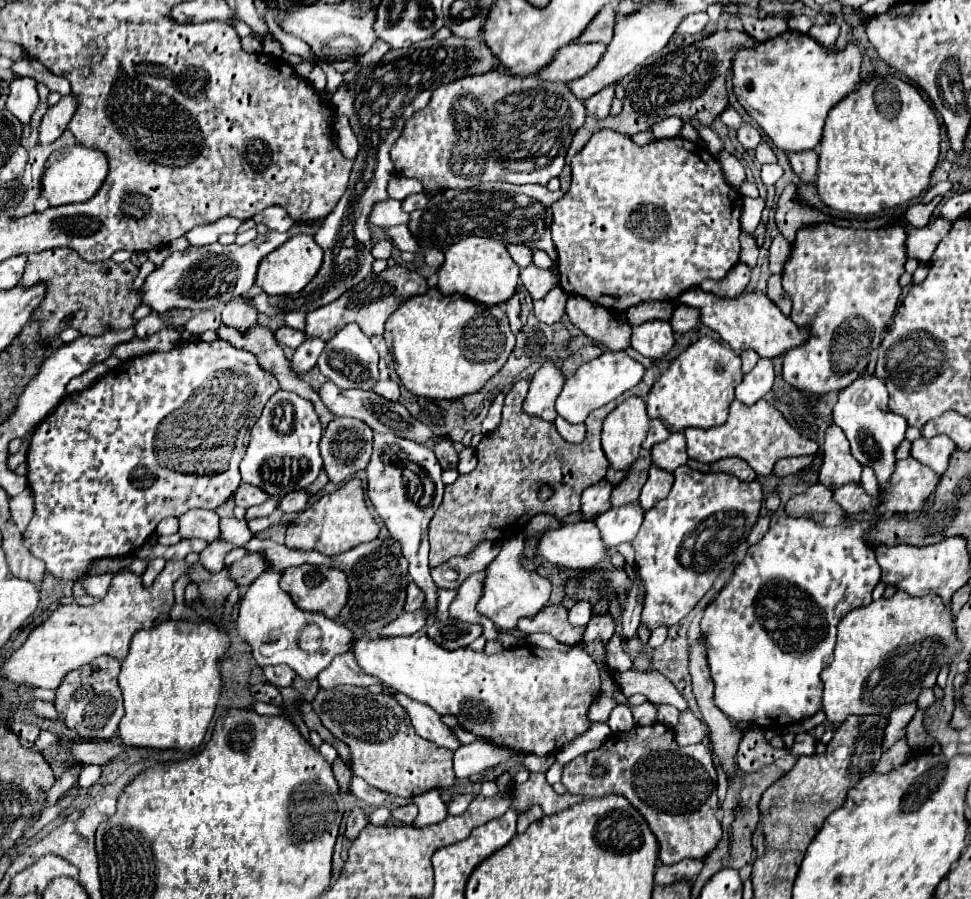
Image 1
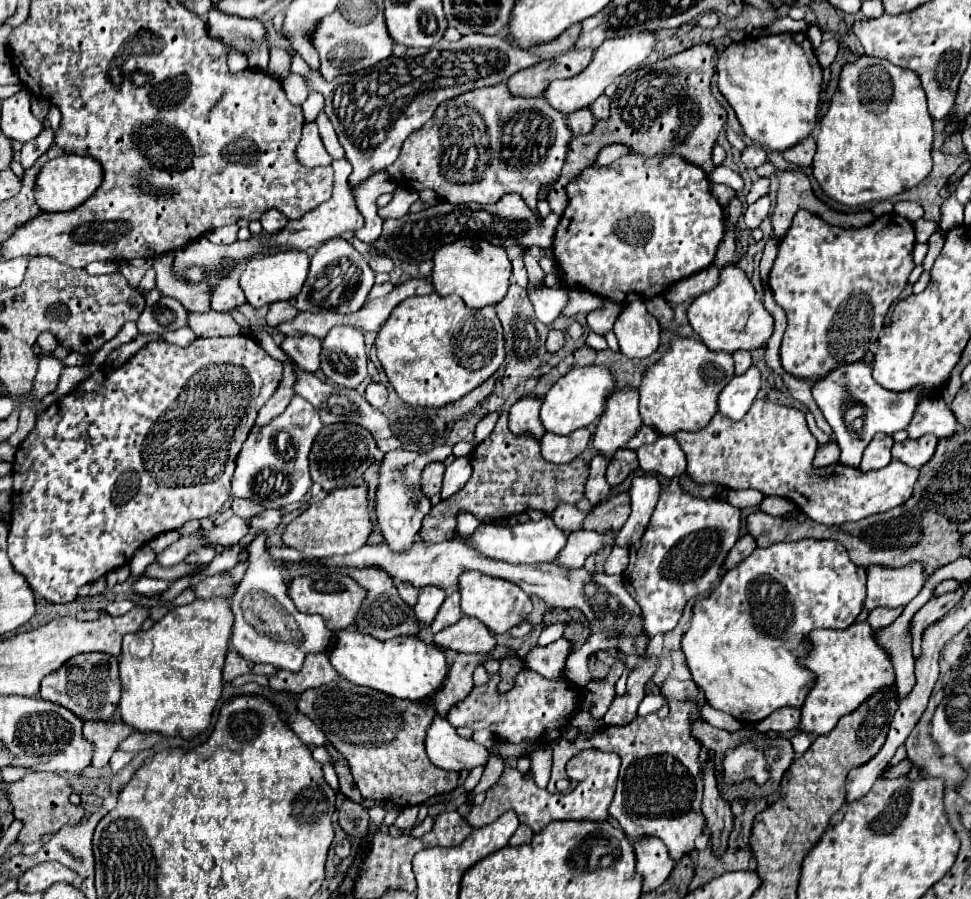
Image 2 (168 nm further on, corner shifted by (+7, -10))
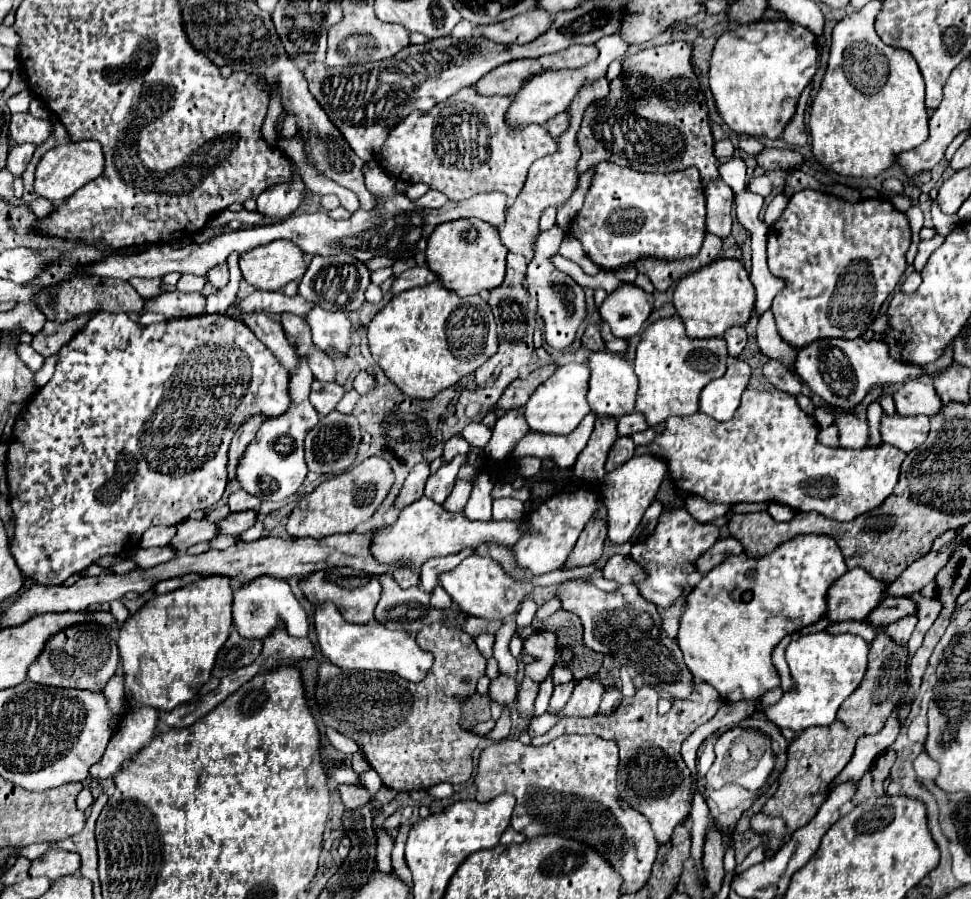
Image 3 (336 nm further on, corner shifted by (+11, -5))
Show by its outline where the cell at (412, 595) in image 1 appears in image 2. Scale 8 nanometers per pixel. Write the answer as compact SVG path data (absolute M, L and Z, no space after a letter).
M397 582L397 590L403 602L407 602L407 606L415 606L417 598L419 598L419 590L415 586L411 586L409 582Z

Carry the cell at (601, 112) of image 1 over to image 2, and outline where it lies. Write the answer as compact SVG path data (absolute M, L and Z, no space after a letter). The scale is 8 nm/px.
M587 108L587 110L577 110L573 114L567 116L567 126L571 128L571 132L577 136L577 134L589 134L593 128L595 128L597 120L593 118L593 112Z

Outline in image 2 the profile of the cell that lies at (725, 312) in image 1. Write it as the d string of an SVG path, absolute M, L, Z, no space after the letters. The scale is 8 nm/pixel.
M737 266L721 268L717 288L697 296L691 302L687 316L691 328L709 350L723 350L729 354L733 354L735 350L753 352L757 348L763 348L773 334L773 316L765 310L749 278Z

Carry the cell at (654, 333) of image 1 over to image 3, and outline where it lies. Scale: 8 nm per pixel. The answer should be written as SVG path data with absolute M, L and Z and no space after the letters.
M623 283L605 297L599 307L603 321L611 325L615 337L631 339L653 311L653 295L635 283Z

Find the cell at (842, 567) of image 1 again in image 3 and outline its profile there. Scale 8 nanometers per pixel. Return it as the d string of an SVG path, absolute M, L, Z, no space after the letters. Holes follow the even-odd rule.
M799 535L785 545L779 545L773 553L757 559L751 559L745 553L727 557L723 563L705 573L697 587L687 595L687 609L679 623L677 643L693 677L713 685L723 701L759 699L765 691L777 687L781 681L771 663L775 645L787 633L795 633L825 617L827 589L845 571L847 565L841 549L825 535ZM747 591L751 591L751 597L743 597Z

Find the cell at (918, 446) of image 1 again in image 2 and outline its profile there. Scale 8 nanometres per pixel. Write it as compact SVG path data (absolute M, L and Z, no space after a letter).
M925 434L919 440L907 440L903 444L893 446L893 458L899 462L905 462L911 468L921 468L929 458L933 458L935 448L937 448L937 438L933 434Z

